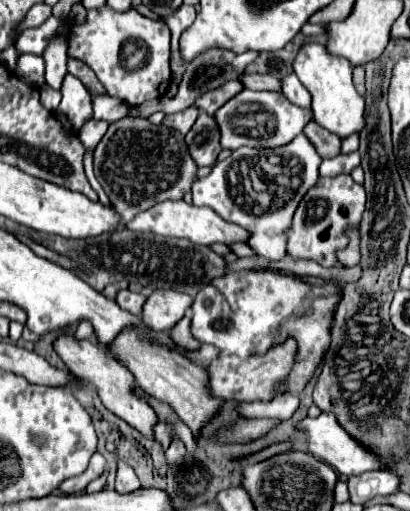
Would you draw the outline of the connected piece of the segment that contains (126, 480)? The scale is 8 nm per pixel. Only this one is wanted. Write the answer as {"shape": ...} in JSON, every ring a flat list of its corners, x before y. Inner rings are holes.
{"shape":[[120,462,118,464,118,474,116,474,116,490,120,494,126,494,126,492,134,492,138,488,140,488,140,480,134,474,134,470,126,462]]}

